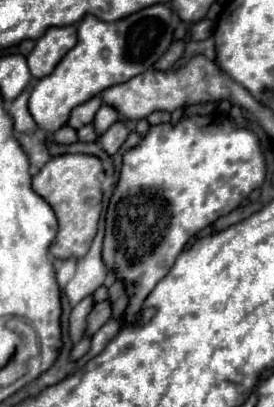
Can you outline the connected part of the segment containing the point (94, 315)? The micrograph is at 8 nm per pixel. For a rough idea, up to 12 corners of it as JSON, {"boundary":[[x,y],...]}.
{"boundary":[[96,303],[84,337],[92,337],[108,319],[110,303]]}

